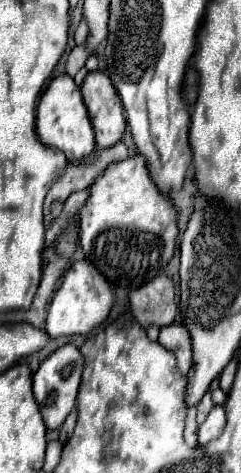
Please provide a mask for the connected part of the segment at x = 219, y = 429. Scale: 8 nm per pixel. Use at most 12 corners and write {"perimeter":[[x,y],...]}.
{"perimeter":[[215,405],[199,425],[199,445],[217,439],[225,427],[225,411]]}

